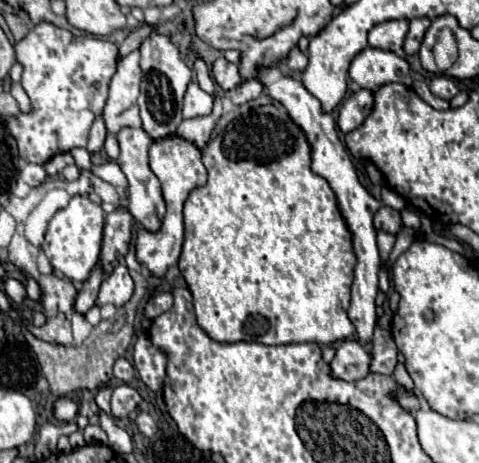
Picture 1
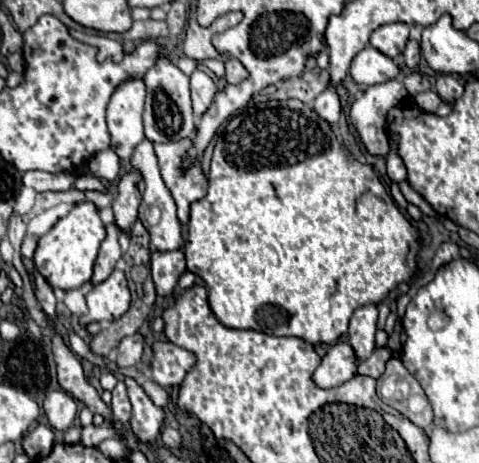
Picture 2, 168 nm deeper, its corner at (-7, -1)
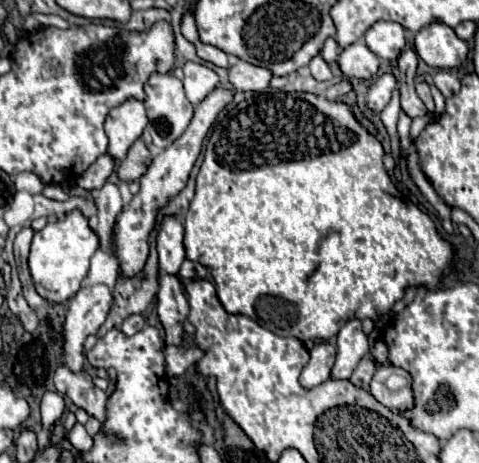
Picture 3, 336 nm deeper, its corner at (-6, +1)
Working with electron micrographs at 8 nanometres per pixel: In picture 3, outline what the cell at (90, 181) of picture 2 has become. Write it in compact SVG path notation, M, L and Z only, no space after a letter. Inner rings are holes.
M106 181L102 189L94 189L92 191L94 203L98 207L98 237L100 237L100 247L104 251L110 251L112 245L112 229L116 223L116 217L122 211L122 197L120 191L114 183Z

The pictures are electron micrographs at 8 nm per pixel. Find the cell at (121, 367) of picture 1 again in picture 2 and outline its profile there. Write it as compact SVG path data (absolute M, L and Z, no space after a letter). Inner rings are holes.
M139 333L125 337L119 343L119 355L117 355L117 365L119 367L133 367L141 361L141 353L143 353L143 337Z

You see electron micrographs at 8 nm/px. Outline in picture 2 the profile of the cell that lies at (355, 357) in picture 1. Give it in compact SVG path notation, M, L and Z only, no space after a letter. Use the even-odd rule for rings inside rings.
M341 341L341 343L329 347L321 365L313 373L313 381L323 389L339 387L357 375L357 365L359 365L359 359L355 359L353 347L345 341Z

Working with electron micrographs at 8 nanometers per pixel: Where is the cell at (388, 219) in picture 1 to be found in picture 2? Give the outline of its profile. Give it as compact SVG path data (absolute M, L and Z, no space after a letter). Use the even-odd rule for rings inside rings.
M297 99L249 103L227 123L213 151L213 161L209 171L209 191L201 201L195 201L191 205L189 235L185 243L187 271L199 275L205 281L205 287L209 291L209 307L225 327L251 329L275 337L299 337L313 345L317 343L333 345L341 335L347 333L349 319L355 309L367 304L379 305L383 297L389 295L391 289L395 289L403 281L409 281L415 271L417 251L419 251L417 231L403 217L395 201L387 195L375 171L369 165L351 161L347 157L347 151L341 147L335 133L331 131L331 127L311 107L307 107Z

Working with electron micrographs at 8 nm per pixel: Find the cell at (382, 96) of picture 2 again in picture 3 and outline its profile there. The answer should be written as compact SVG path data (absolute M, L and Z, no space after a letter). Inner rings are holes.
M392 73L380 75L370 85L370 91L368 91L368 107L374 109L374 111L382 111L390 103L390 97L392 97L394 87L396 87L396 79L394 79Z

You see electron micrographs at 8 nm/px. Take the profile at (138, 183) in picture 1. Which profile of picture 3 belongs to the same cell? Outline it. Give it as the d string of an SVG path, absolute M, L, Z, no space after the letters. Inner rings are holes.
M164 217L162 229L158 233L156 245L160 255L160 273L168 273L178 277L178 269L186 259L184 251L184 227L178 217Z

